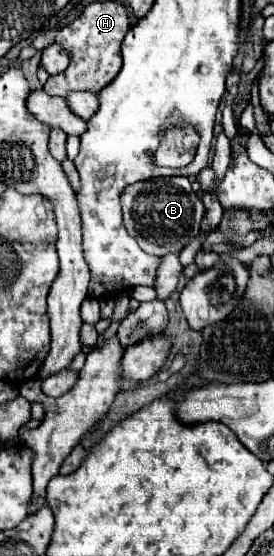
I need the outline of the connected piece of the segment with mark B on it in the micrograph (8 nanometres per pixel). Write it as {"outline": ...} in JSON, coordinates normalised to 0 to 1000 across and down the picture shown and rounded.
{"outline":[[[675,317],[551,320],[478,331],[442,349],[442,371],[464,417],[507,435],[507,442],[536,457],[580,464],[624,453],[661,453],[682,435],[726,421],[726,403],[748,385],[734,356],[719,356],[690,320]]]}

